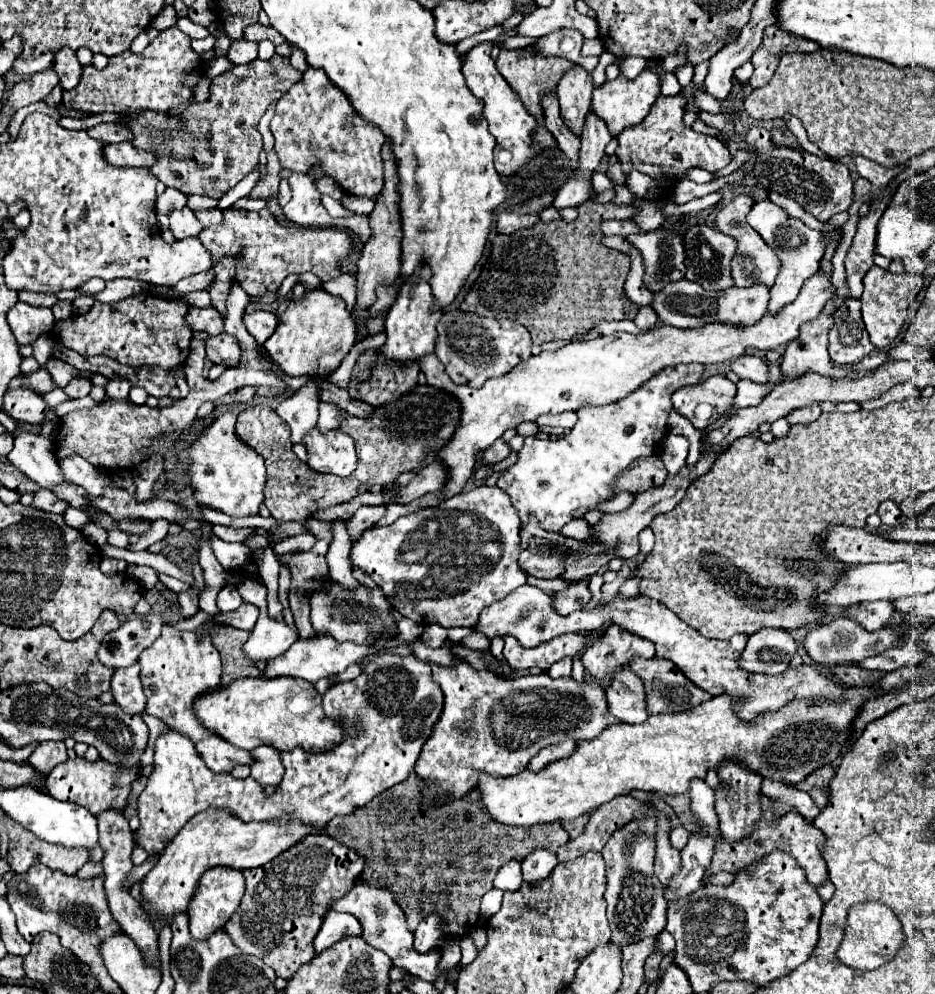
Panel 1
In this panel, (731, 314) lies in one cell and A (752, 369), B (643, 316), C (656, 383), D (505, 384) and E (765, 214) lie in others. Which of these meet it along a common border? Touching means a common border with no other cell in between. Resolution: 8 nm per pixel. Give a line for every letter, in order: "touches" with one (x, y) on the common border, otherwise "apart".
A: apart
B: touches (654, 311)
C: apart
D: touches (715, 322)
E: touches (768, 300)

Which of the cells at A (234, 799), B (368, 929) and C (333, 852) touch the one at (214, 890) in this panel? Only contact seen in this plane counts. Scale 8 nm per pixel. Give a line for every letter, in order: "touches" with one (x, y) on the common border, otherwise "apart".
A: apart
B: apart
C: touches (240, 900)

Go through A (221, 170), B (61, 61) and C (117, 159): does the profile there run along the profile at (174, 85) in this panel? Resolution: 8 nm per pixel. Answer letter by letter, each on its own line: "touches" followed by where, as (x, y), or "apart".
A: touches (145, 110)
B: touches (78, 82)
C: apart

